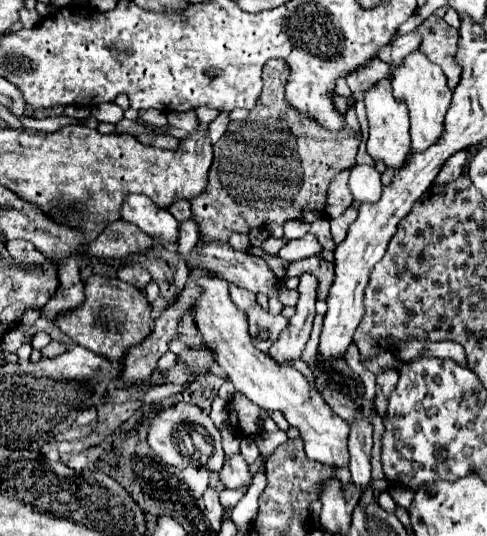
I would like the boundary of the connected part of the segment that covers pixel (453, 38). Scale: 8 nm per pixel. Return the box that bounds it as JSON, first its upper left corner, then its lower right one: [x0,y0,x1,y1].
[418,16,460,88]

